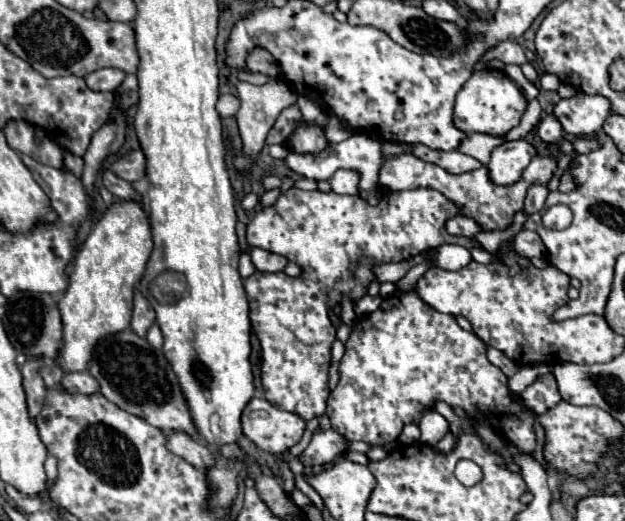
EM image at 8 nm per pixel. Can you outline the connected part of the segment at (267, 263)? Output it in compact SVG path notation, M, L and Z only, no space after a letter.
M251 248L249 254L251 254L251 262L253 262L255 270L259 270L259 272L283 272L285 266L289 264L287 258L271 254L261 248Z

